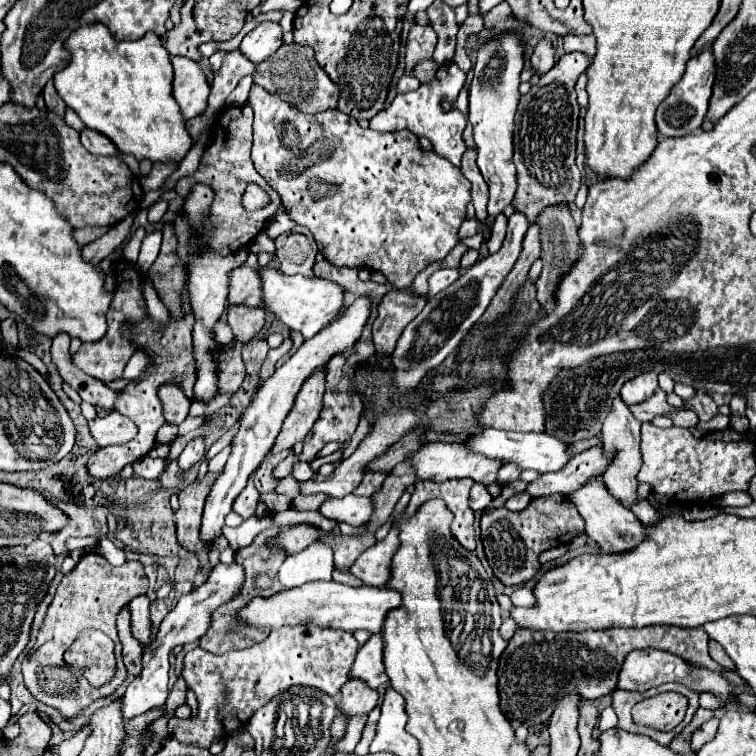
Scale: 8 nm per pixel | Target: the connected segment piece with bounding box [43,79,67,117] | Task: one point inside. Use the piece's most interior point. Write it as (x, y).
(52, 100)

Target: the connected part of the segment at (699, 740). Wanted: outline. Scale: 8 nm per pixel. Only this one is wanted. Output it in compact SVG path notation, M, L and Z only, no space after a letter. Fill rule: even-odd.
M709 719L705 725L701 725L695 733L693 733L693 741L691 741L691 749L693 751L699 751L705 743L709 743L715 733L717 733L717 725L719 725L719 719Z

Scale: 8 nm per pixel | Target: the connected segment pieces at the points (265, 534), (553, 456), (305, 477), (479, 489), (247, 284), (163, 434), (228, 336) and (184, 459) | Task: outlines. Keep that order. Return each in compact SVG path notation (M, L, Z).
M271 527L261 531L251 545L239 549L235 553L235 561L245 569L245 585L249 587L259 573L267 573L273 581L277 581L277 571L287 553L283 549L269 549L269 541L279 535L279 527Z
M485 429L485 433L473 437L467 441L469 449L475 453L481 453L491 459L501 459L505 463L517 463L523 469L535 469L539 473L551 473L557 469L563 469L569 459L569 447L563 441L557 441L555 437L549 437L547 433L513 433L513 431L499 431L499 429Z
M297 463L295 467L293 467L293 477L299 481L299 483L305 483L305 481L309 481L309 479L313 479L317 473L307 465L307 463Z
M475 483L475 485L471 487L469 507L471 507L473 511L485 511L489 503L491 503L491 497L489 497L489 493L487 493L485 485L481 485L481 483Z
M243 265L231 273L231 285L229 285L229 303L245 303L249 307L261 307L263 305L263 283L259 275L259 265L249 267Z
M163 425L157 432L156 441L165 445L171 445L177 439L178 435L178 426Z
M219 319L213 327L213 341L219 345L219 347L227 347L231 341L233 341L233 331L229 329L227 321L225 319Z
M193 439L177 457L177 467L179 471L189 471L195 463L199 463L205 457L205 443L201 439Z

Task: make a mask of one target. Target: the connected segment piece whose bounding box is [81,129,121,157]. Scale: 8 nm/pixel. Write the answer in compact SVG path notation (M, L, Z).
M93 129L81 131L81 143L93 155L121 155L117 149L113 149L113 145L109 145L109 141L105 141L105 137L101 137L101 133L93 133Z

